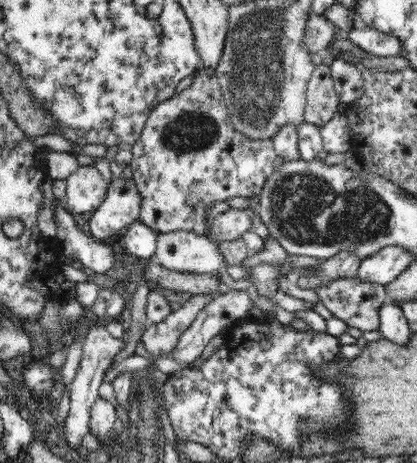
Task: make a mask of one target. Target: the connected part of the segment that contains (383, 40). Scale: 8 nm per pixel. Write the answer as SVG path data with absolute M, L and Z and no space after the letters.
M354 26L352 30L344 34L357 47L380 57L392 57L399 55L401 43L397 37L386 35L374 28Z

